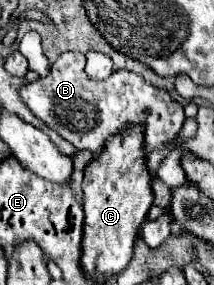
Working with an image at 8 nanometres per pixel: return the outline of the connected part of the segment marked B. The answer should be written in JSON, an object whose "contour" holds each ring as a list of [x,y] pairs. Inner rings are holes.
{"contour":[[[69,51],[51,65],[47,77],[21,87],[21,99],[29,109],[77,149],[101,153],[109,137],[137,125],[143,127],[143,151],[151,153],[179,133],[185,121],[183,105],[167,91],[149,85],[145,79],[125,69],[115,71],[105,81],[93,81],[85,75],[83,67],[85,55]]]}

